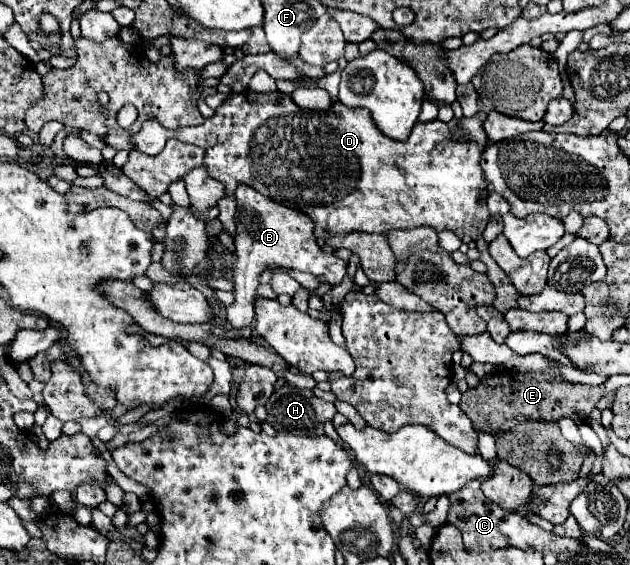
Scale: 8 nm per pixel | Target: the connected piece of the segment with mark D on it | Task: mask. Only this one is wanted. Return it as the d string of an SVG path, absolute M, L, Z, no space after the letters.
M246 90L244 94L230 94L230 98L228 98L222 106L218 106L216 114L214 114L212 118L204 120L204 124L200 124L200 126L188 126L188 128L178 128L178 130L166 130L162 124L158 124L158 122L154 122L154 120L150 120L150 122L146 120L146 122L142 124L142 128L140 128L140 132L136 132L136 136L132 138L132 144L134 144L134 150L138 150L138 152L142 152L142 154L150 154L150 156L160 154L162 148L164 148L164 144L166 144L166 140L170 140L170 138L176 138L176 140L180 140L180 142L188 142L188 144L196 144L196 146L204 148L204 150L206 150L204 166L208 168L208 172L210 172L212 178L216 178L216 180L220 180L220 182L224 184L226 196L232 196L232 194L234 194L236 184L246 184L246 186L258 190L260 194L264 194L266 198L270 198L270 200L274 200L274 202L278 202L278 204L284 204L284 206L290 206L290 208L296 208L296 210L308 214L308 216L314 220L314 224L316 224L316 230L314 230L316 238L322 238L322 240L326 240L326 238L330 238L330 236L334 236L334 234L348 234L348 232L368 232L368 234L374 232L374 234L386 234L388 230L394 230L394 228L396 228L396 230L410 230L410 228L418 228L418 226L432 226L432 228L438 230L438 232L440 232L440 230L450 230L450 232L458 234L460 238L468 236L468 238L472 238L472 240L476 240L476 238L482 236L482 232L484 232L484 228L486 228L486 224L488 224L488 220L490 220L490 212L488 212L488 208L486 208L488 182L486 182L484 172L482 172L482 168L480 168L480 156L482 156L482 152L486 150L486 146L490 144L490 140L488 140L488 136L486 136L486 132L484 132L484 128L482 128L482 124L484 124L484 120L486 120L486 112L478 112L478 114L472 116L472 118L460 118L460 120L454 118L454 120L450 120L448 124L446 124L446 122L440 122L440 120L418 122L418 124L414 126L414 130L412 130L412 134L410 134L410 138L408 138L406 142L396 142L396 140L390 140L388 136L384 136L384 134L376 128L376 124L374 124L370 112L366 112L366 110L362 110L362 108L342 108L342 104L338 104L338 102L332 104L332 110L338 112L338 116L326 116L326 114L318 114L318 112L314 112L314 110L302 110L302 108L298 108L298 106L292 102L290 94L282 94L282 92L256 94L256 92Z

